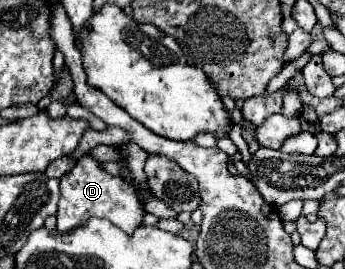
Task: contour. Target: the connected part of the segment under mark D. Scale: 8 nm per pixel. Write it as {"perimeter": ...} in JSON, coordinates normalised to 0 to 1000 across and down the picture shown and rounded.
{"perimeter":[[[261,576],[232,584],[220,621],[174,665],[174,755],[162,792],[168,807],[162,851],[174,866],[197,866],[232,844],[243,822],[255,822],[255,807],[301,807],[342,836],[359,866],[388,866],[388,851],[412,836],[417,792],[423,784],[400,732],[394,695],[359,658],[330,658],[313,636],[301,636],[296,613]]]}

